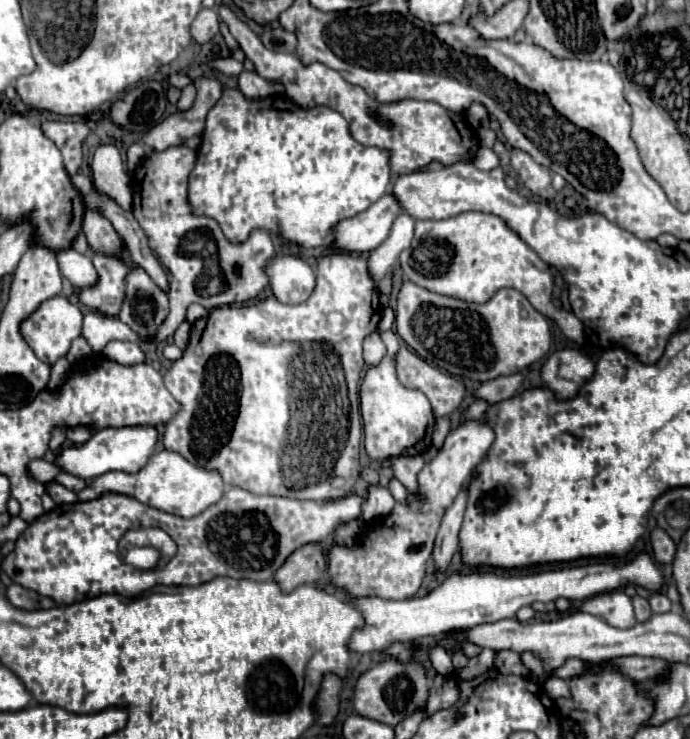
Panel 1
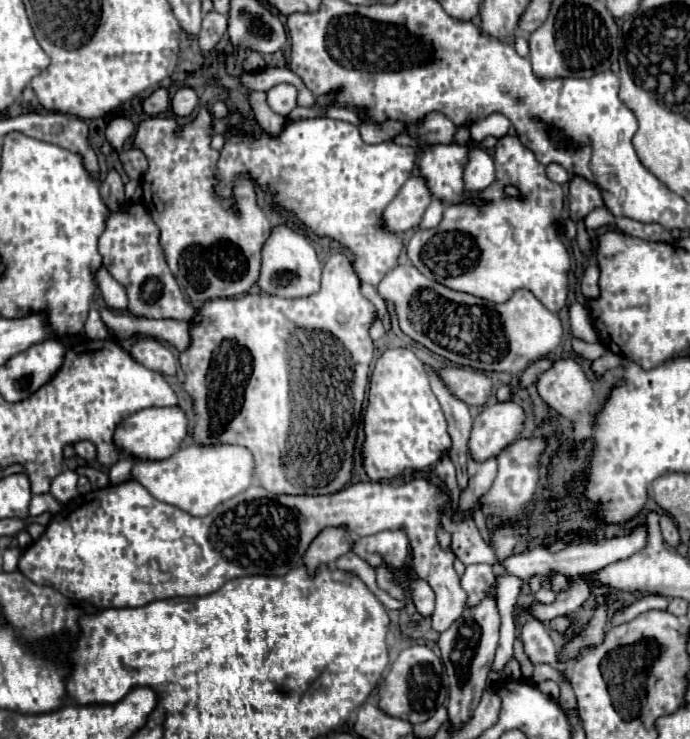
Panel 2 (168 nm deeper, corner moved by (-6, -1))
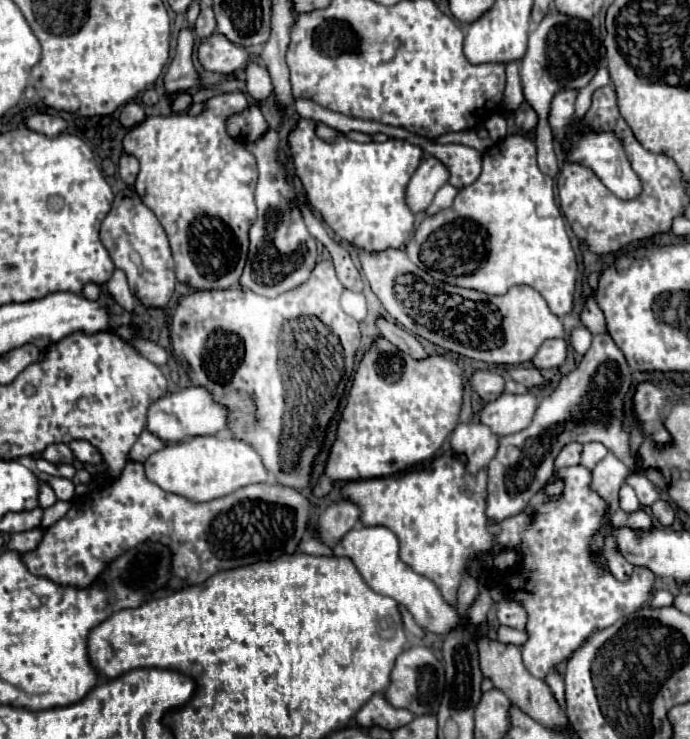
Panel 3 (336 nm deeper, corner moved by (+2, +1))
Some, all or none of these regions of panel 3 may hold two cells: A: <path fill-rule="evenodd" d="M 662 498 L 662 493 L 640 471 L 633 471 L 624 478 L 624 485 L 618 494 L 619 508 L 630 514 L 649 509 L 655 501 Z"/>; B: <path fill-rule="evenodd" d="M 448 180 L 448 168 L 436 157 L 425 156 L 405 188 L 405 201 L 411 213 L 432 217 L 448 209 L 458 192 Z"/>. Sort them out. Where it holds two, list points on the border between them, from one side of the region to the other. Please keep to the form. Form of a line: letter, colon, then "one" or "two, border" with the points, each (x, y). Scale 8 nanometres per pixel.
A: two, border (624, 484), (627, 483), (632, 488), (636, 499), (642, 507)
B: two, border (447, 183), (434, 194), (423, 215)

